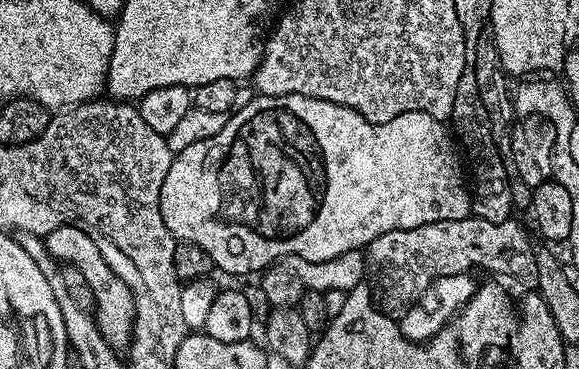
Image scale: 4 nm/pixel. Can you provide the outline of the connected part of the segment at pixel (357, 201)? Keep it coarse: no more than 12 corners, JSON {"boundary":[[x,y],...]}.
{"boundary":[[258,94],[160,212],[226,274],[471,217],[447,123]]}

